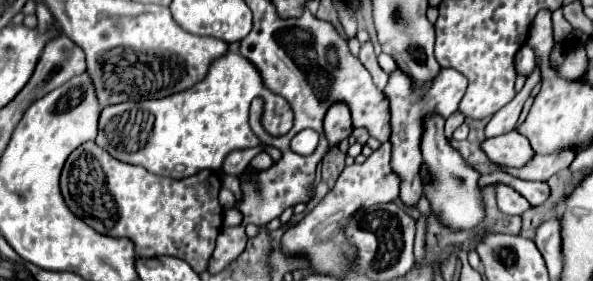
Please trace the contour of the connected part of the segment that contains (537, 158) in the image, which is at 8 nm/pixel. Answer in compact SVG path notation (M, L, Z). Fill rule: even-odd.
M566 147L552 155L534 155L532 163L524 167L500 167L504 173L520 177L520 179L534 179L534 181L548 181L554 173L568 169L576 157L576 147Z

